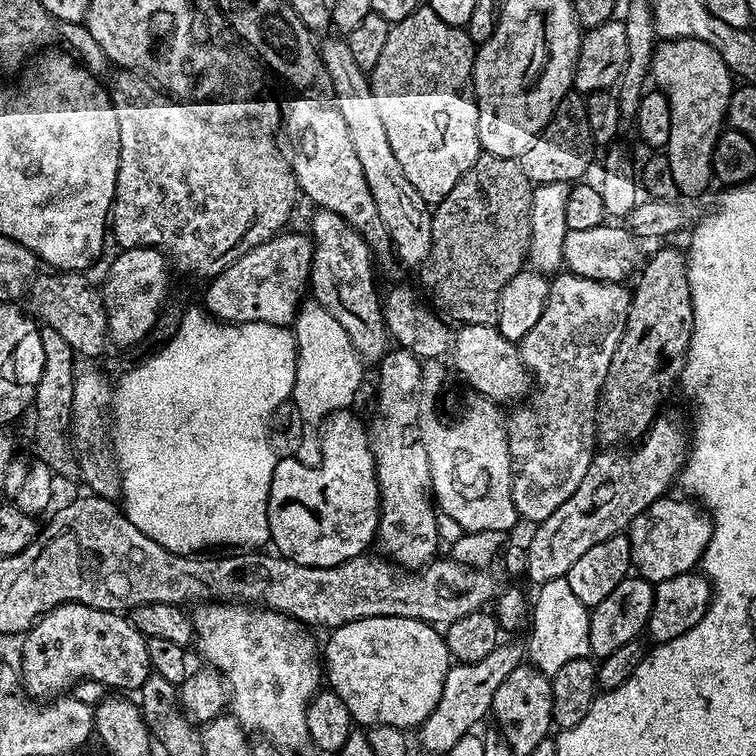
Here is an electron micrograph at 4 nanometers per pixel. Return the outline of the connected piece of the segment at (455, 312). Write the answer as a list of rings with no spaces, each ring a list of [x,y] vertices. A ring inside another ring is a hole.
[[[482,154],[474,162],[474,166],[470,166],[470,170],[466,170],[466,174],[462,174],[462,178],[458,178],[458,186],[454,186],[454,190],[450,190],[450,194],[446,194],[446,198],[442,198],[442,202],[435,205],[432,213],[430,254],[424,259],[424,263],[420,265],[418,275],[420,275],[421,282],[424,283],[425,290],[428,291],[428,294],[426,293],[427,299],[436,312],[443,314],[449,321],[457,320],[455,323],[460,326],[496,323],[498,298],[502,294],[502,286],[506,286],[506,282],[510,282],[510,278],[514,278],[514,274],[522,271],[528,259],[528,247],[530,246],[530,202],[532,201],[533,187],[532,181],[526,178],[526,174],[522,174],[522,166],[519,159],[511,160],[510,158],[498,158],[497,156]]]

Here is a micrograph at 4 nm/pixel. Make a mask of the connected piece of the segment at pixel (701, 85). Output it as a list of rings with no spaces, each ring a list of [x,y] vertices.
[[[697,40],[663,41],[652,56],[650,76],[654,84],[656,80],[655,87],[664,92],[670,102],[670,138],[666,145],[666,155],[670,162],[670,174],[674,174],[677,193],[684,198],[700,198],[696,196],[702,195],[707,190],[708,183],[713,183],[714,180],[712,155],[726,124],[725,116],[734,89],[734,77],[728,71],[726,62],[722,62],[722,54],[718,54],[718,50]]]

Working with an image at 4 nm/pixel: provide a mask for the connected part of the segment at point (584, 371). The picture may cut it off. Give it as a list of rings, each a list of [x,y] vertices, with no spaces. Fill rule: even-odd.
[[[564,270],[551,277],[548,286],[548,297],[546,306],[542,310],[542,318],[534,322],[530,334],[518,341],[520,357],[534,381],[534,391],[527,402],[521,403],[520,408],[513,414],[512,420],[507,421],[508,449],[512,455],[512,501],[516,507],[517,517],[521,521],[532,520],[539,522],[550,517],[554,510],[558,509],[582,483],[586,476],[587,468],[590,467],[592,457],[598,448],[598,413],[600,411],[600,391],[606,382],[606,374],[610,370],[610,361],[614,359],[614,350],[618,350],[618,342],[622,342],[622,330],[626,330],[626,318],[632,301],[631,291],[623,283],[615,280],[595,280],[594,278],[582,278],[578,274]]]

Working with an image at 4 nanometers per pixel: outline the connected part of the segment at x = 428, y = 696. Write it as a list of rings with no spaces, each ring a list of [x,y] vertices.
[[[383,616],[382,618],[362,618],[358,622],[346,622],[346,626],[331,629],[328,645],[322,648],[322,668],[326,673],[326,684],[331,691],[346,702],[346,710],[350,710],[353,721],[360,726],[371,726],[381,724],[382,726],[394,726],[405,730],[416,730],[423,721],[439,704],[442,697],[443,682],[446,680],[447,672],[450,667],[450,657],[448,647],[444,641],[441,629],[425,622],[425,620],[415,620],[414,618],[394,618],[393,616]]]

